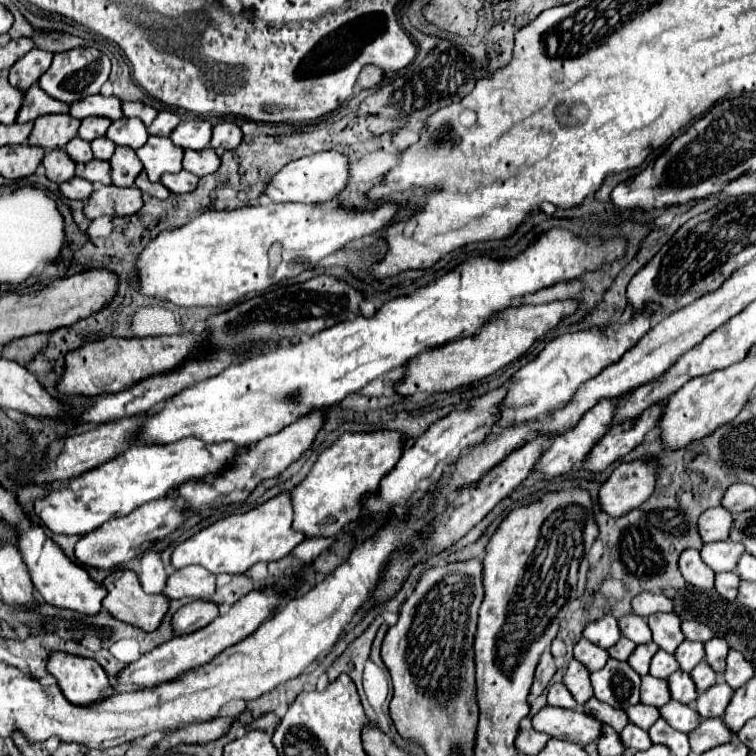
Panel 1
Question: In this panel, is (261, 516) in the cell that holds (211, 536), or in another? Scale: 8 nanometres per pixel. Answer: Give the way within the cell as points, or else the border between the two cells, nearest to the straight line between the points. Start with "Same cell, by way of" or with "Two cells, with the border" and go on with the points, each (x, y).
Same cell, by way of (211, 531)

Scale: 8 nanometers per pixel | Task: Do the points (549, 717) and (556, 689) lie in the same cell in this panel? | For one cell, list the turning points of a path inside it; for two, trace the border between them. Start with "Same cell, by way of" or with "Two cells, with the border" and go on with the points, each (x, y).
Two cells, with the border (546, 705), (571, 710), (576, 710), (579, 708)

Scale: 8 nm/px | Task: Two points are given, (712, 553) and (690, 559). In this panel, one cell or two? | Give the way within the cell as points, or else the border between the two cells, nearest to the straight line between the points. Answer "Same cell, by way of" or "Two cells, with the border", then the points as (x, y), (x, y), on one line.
Two cells, with the border (700, 549), (701, 558), (703, 559), (703, 562), (707, 566), (709, 566), (709, 568), (711, 568), (713, 572), (716, 573)

